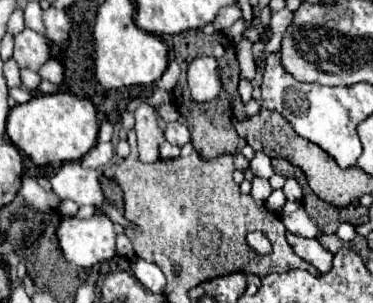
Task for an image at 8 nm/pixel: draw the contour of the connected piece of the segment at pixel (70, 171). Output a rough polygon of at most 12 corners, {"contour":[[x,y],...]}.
{"contour":[[64,163],[46,173],[60,199],[102,213],[96,169]]}

